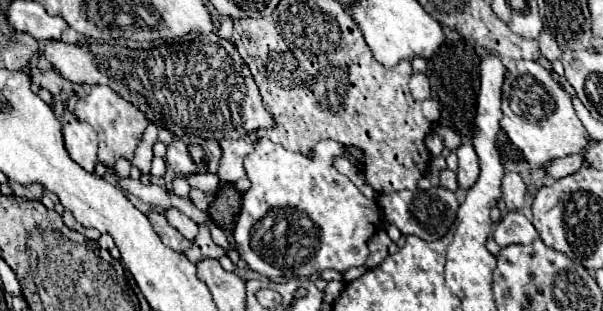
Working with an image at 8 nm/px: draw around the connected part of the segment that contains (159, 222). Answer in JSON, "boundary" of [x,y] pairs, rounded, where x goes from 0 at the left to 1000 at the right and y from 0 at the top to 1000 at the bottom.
{"boundary":[[[249,678],[249,685],[245,685],[245,704],[249,704],[249,717],[259,730],[259,749],[265,756],[265,768],[269,768],[282,801],[305,814],[305,807],[312,807],[312,801],[318,794],[318,775],[308,768],[299,743],[292,743],[292,736],[275,711],[275,698],[272,698],[269,685]]]}

